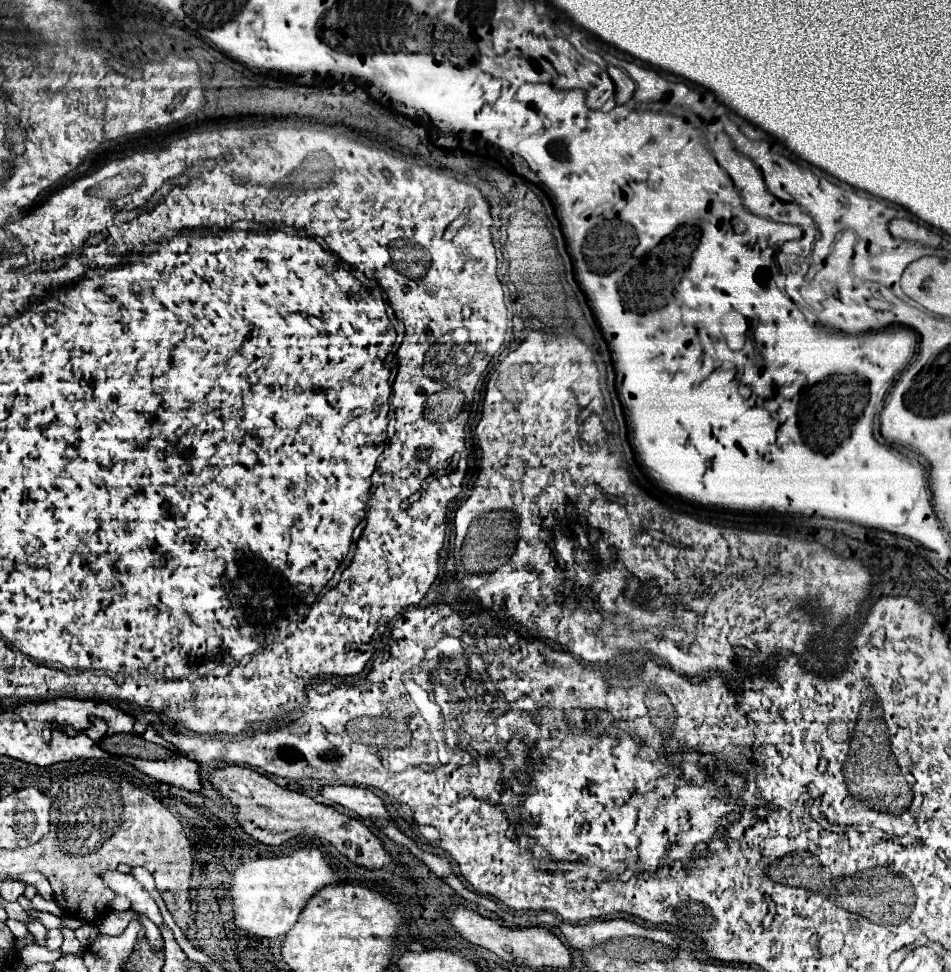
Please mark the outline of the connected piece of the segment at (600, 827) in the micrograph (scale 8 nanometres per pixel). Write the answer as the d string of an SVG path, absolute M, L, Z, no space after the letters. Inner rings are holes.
M570 732L570 734L564 736L564 742L562 742L558 748L554 748L554 750L550 752L548 758L536 762L536 768L538 768L538 770L534 772L534 780L532 780L534 792L530 792L530 794L524 798L524 802L522 802L520 810L518 810L518 818L530 820L530 822L536 824L536 828L530 832L530 836L534 836L534 838L552 854L552 860L566 860L566 858L568 858L568 860L580 860L580 858L582 858L582 860L588 860L588 862L596 864L598 868L602 868L602 870L604 870L606 874L610 874L610 876L618 876L618 874L624 872L626 868L630 868L630 870L652 870L652 872L654 872L656 868L660 868L660 858L666 856L666 854L664 854L666 848L672 846L670 862L674 862L674 860L686 862L686 860L690 860L690 856L692 856L694 850L700 852L700 850L706 848L706 842L708 842L710 836L716 832L716 826L720 826L720 816L728 816L730 820L738 820L738 818L740 818L740 814L738 814L738 804L736 804L738 794L736 794L736 792L730 792L730 794L732 794L732 796L730 796L732 802L724 802L726 794L718 794L718 788L720 788L720 782L726 782L726 780L728 780L728 784L730 784L732 790L742 788L742 786L744 786L744 776L742 776L742 774L734 774L734 772L730 772L730 776L724 776L724 774L722 774L722 778L718 778L716 782L708 782L706 786L698 788L698 786L688 784L688 782L682 778L682 768L676 768L676 766L672 766L672 764L668 764L668 762L660 762L660 760L658 760L658 762L648 762L648 760L638 758L636 754L638 754L638 746L632 742L632 738L630 738L626 732L620 732L618 736L594 734L594 732L580 732L580 734ZM716 796L720 796L722 800L720 800L720 802L714 802Z

